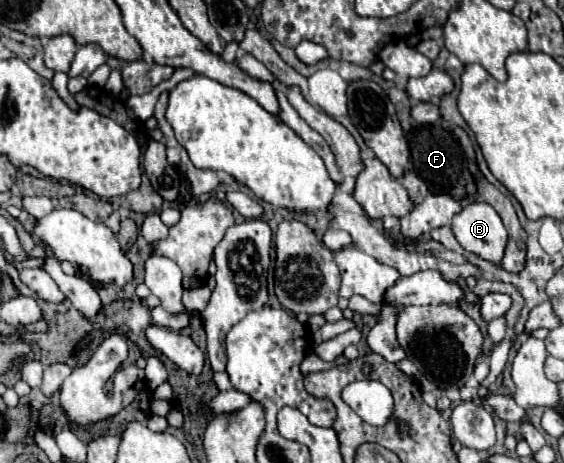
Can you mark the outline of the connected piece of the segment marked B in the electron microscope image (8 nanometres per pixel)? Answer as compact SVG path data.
M472 203L472 207L464 207L452 219L452 231L466 251L500 265L506 245L506 229L488 203Z

